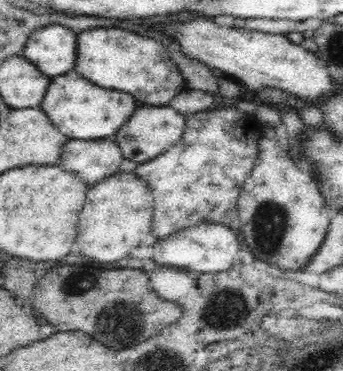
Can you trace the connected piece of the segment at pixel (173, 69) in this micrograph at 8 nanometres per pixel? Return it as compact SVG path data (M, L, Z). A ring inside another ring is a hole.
M123 27L83 31L77 37L74 69L99 87L131 93L140 105L167 106L175 95L189 88L178 65L171 59L170 49L160 41Z

